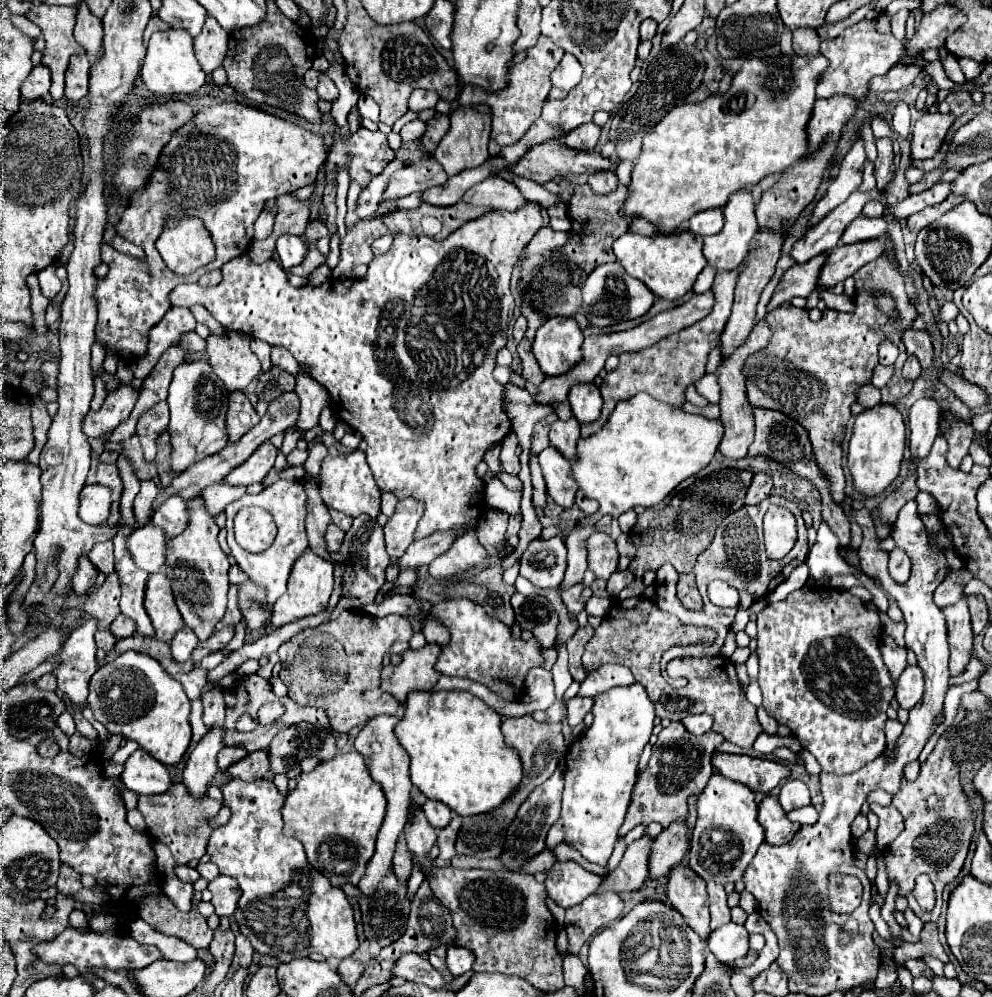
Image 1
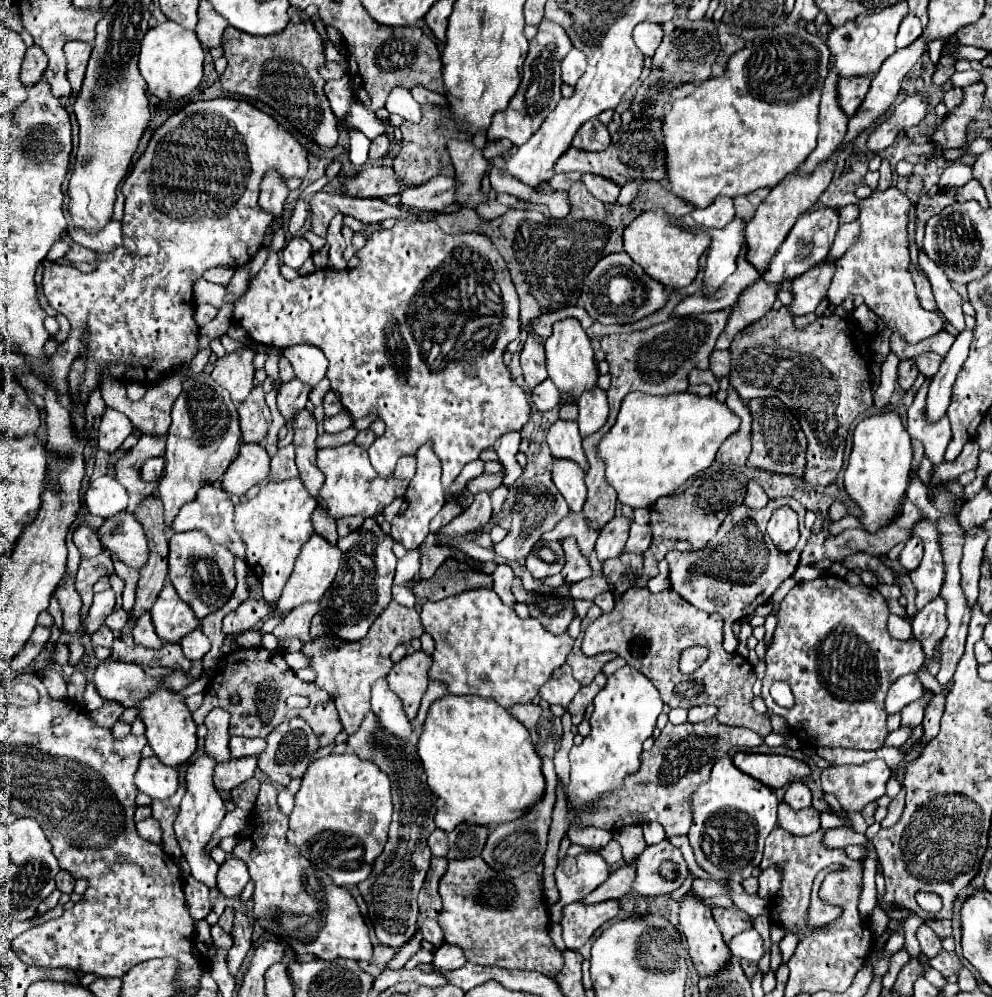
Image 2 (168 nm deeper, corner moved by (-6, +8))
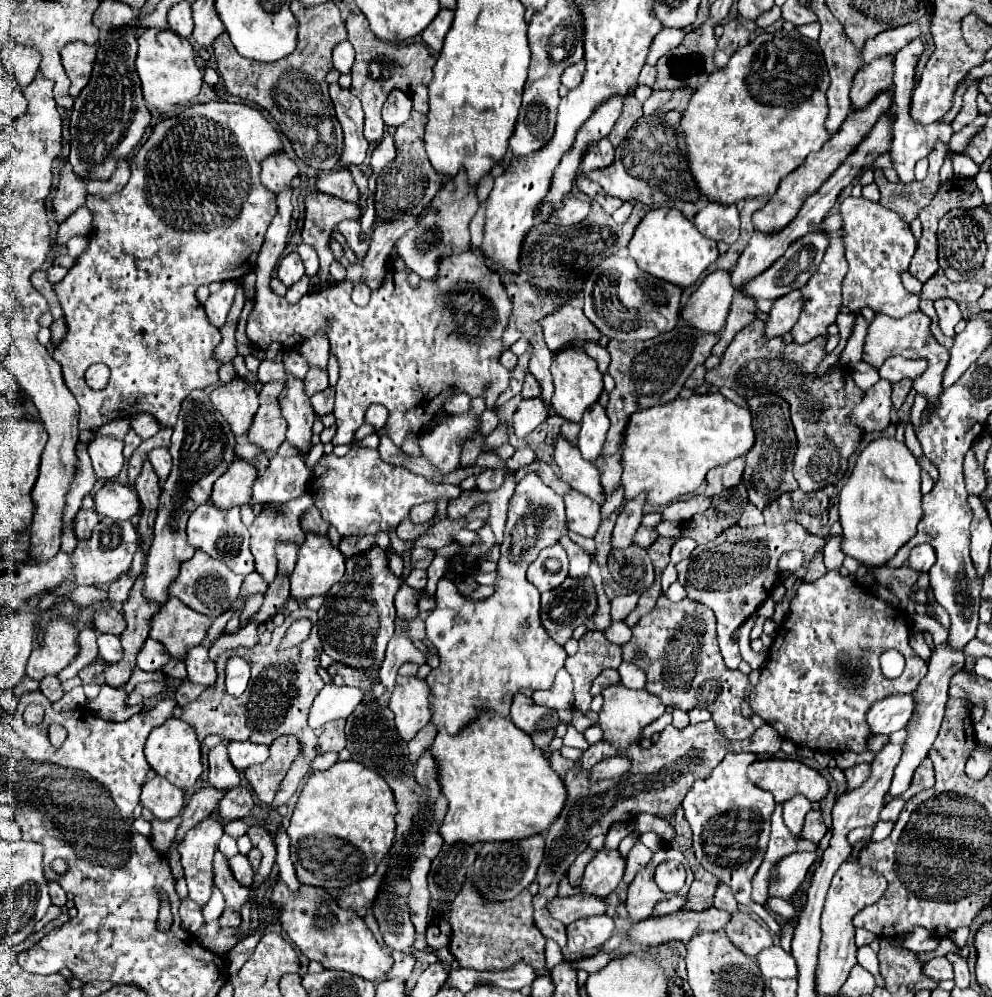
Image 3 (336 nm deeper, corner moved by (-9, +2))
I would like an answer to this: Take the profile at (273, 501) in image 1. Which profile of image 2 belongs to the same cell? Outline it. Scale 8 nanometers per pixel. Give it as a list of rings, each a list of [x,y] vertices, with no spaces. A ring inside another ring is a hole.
[[[299,478],[285,480],[283,484],[269,482],[253,500],[239,502],[235,506],[235,528],[239,528],[239,532],[243,532],[243,540],[247,540],[247,566],[255,576],[259,576],[265,600],[279,600],[301,546],[313,534],[311,512],[315,508],[317,500],[307,492]]]

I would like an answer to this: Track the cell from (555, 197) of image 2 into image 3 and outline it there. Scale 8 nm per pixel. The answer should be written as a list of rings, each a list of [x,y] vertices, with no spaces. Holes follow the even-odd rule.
[[[566,198],[566,202],[562,202],[562,206],[558,210],[554,210],[554,214],[548,218],[554,224],[562,224],[562,226],[572,226],[582,222],[590,212],[590,202],[580,202],[578,198]]]

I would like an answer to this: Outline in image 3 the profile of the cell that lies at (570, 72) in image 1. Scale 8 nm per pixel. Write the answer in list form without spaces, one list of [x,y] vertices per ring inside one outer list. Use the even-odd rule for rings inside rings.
[[[584,60],[568,66],[568,68],[564,70],[564,74],[562,74],[562,84],[564,84],[566,88],[570,88],[570,90],[576,88],[576,86],[582,82],[584,70],[586,70],[586,62],[584,62]]]

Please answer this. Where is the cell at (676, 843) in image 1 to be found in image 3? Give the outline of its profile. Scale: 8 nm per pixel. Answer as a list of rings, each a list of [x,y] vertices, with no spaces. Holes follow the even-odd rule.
[[[662,848],[660,852],[656,852],[652,856],[652,860],[636,874],[636,878],[630,882],[630,888],[628,888],[628,898],[626,898],[626,908],[628,908],[628,914],[630,914],[630,920],[632,922],[640,922],[644,918],[648,918],[654,910],[654,906],[660,902],[660,900],[666,900],[670,898],[670,894],[662,892],[656,882],[652,882],[652,874],[656,870],[656,866],[664,860],[680,860],[682,864],[688,864],[686,856],[674,848]]]

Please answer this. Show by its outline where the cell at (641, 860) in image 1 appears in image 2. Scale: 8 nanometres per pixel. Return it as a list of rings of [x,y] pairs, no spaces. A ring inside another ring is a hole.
[[[623,864],[619,870],[615,870],[599,888],[595,888],[591,894],[587,894],[581,902],[583,904],[597,904],[605,900],[619,900],[623,894],[631,890],[635,876],[635,864]]]

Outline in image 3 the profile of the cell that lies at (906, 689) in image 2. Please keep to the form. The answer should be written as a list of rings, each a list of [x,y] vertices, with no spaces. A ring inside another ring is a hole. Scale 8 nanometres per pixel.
[[[896,694],[876,702],[866,718],[870,724],[872,734],[892,734],[904,728],[914,712],[914,698],[912,694]]]

